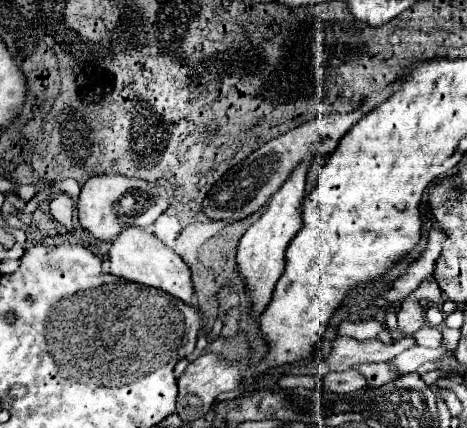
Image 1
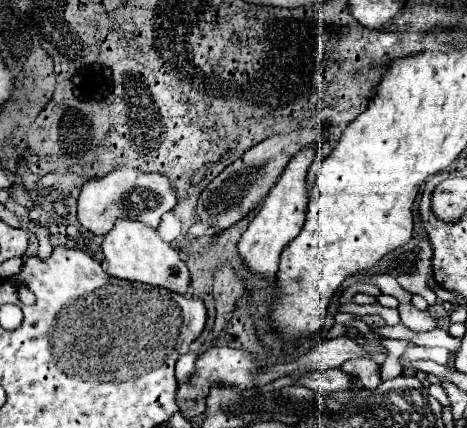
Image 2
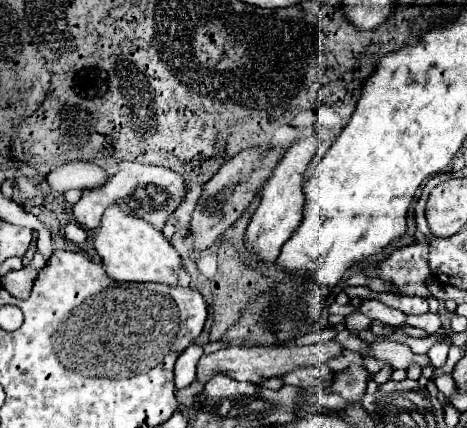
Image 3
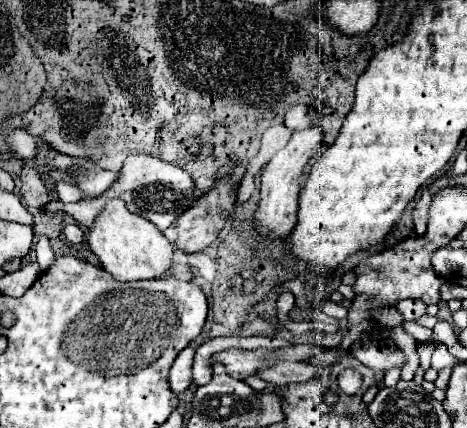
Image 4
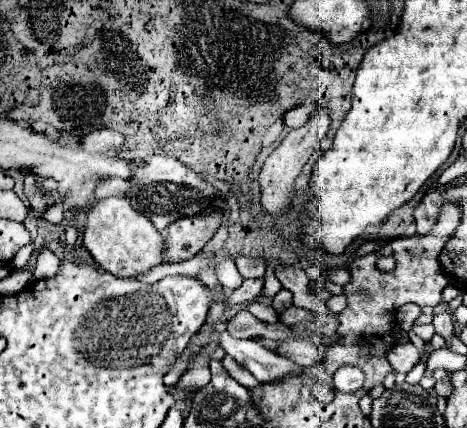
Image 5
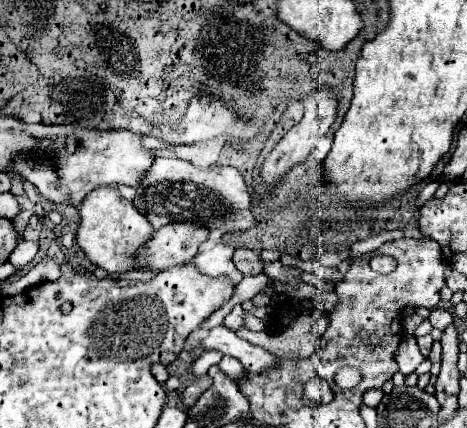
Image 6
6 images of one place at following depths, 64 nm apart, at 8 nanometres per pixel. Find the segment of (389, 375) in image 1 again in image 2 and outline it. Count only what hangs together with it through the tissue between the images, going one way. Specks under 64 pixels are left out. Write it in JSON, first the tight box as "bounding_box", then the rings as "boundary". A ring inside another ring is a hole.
{"bounding_box":[341,358,382,390],"boundary":[[[366,358],[352,360],[352,362],[345,362],[341,366],[342,371],[360,376],[360,382],[362,382],[364,388],[369,390],[375,390],[381,383],[381,368],[382,366],[380,366],[378,362],[374,362],[374,360],[366,360]]]}

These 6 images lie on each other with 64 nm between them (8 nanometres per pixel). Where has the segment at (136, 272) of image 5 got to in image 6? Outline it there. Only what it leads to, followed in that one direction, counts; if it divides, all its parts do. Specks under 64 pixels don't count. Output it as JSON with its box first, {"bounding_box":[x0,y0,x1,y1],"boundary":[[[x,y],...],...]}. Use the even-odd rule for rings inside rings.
{"bounding_box":[76,186,154,272],"boundary":[[[102,186],[92,190],[86,200],[78,208],[80,212],[80,228],[76,232],[76,240],[80,248],[86,252],[92,264],[108,270],[108,272],[130,272],[142,268],[142,264],[134,264],[134,256],[146,246],[146,242],[152,238],[154,228],[148,224],[148,220],[132,206],[130,200],[122,198],[118,190],[112,186]]]}

